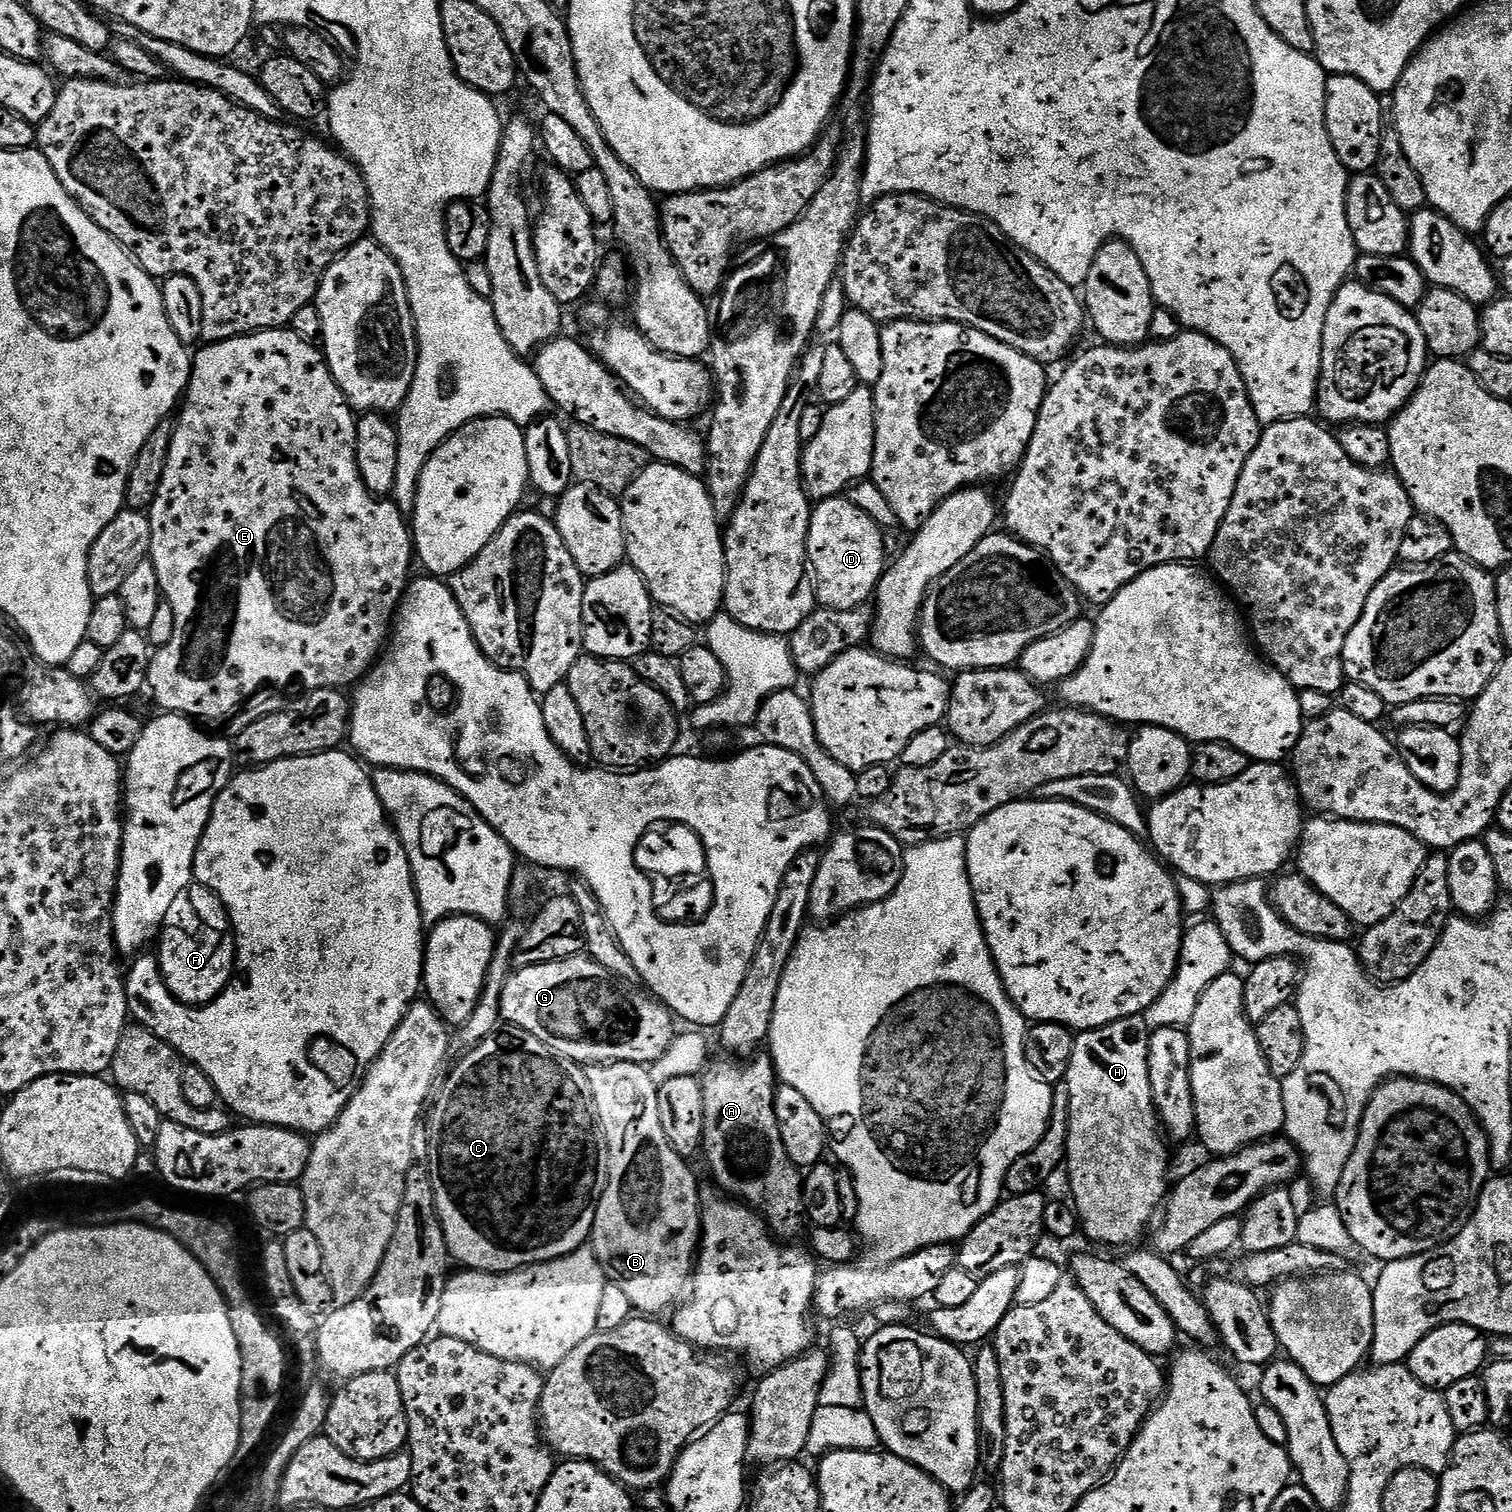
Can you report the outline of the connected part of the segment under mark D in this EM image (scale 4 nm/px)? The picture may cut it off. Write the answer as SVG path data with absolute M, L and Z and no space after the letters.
M846 498L822 500L813 507L808 531L808 563L819 607L854 610L873 599L886 567L883 534L881 525L875 524Z

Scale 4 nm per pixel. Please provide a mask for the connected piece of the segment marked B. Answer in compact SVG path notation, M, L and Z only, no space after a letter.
M630 1062L590 1064L586 1071L592 1091L592 1107L596 1110L608 1158L608 1185L596 1207L590 1247L605 1277L625 1292L637 1313L667 1313L681 1299L679 1296L683 1292L685 1295L700 1247L702 1195L696 1185L696 1176L688 1169L689 1161L672 1149L666 1130L662 1130L662 1118L658 1118L658 1085L652 1081L651 1071L645 1065Z

